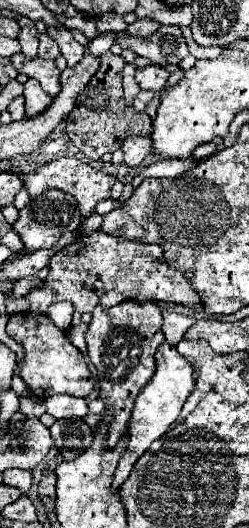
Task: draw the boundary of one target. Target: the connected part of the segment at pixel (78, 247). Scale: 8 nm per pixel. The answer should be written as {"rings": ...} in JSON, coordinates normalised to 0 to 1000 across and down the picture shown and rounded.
{"rings":[[[378,438],[361,445],[321,441],[321,449],[281,460],[265,472],[233,475],[193,494],[201,517],[169,547],[137,547],[112,555],[120,589],[177,593],[225,570],[281,570],[297,585],[321,593],[369,593],[386,578],[442,583],[458,570],[667,570],[771,581],[787,589],[811,585],[811,566],[795,551],[763,540],[763,532],[691,509],[651,483],[651,468],[578,464],[554,456],[490,456],[474,449],[426,445],[410,438]]]}

